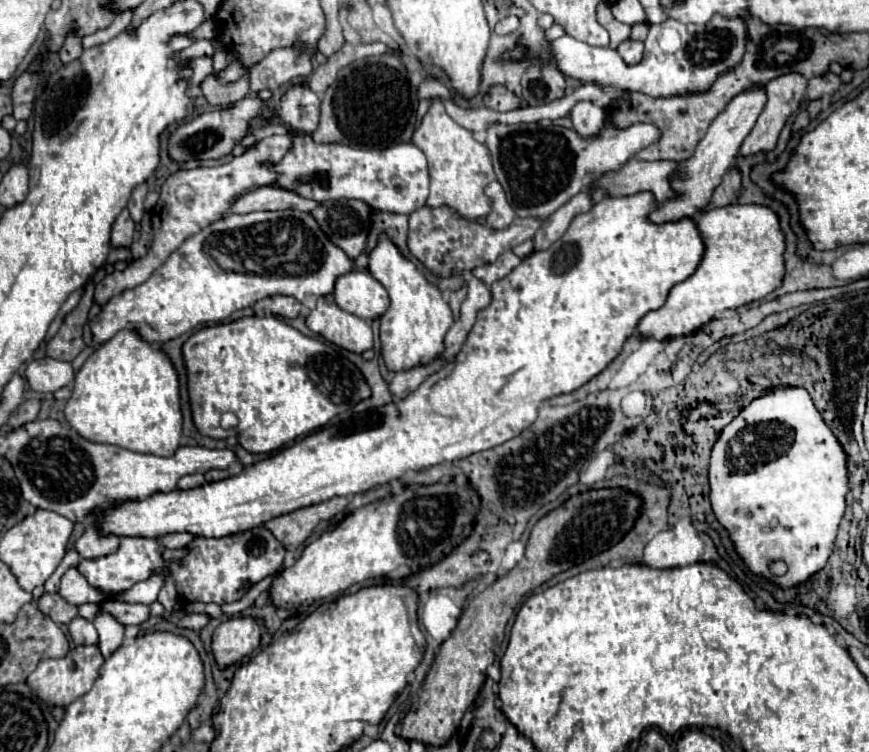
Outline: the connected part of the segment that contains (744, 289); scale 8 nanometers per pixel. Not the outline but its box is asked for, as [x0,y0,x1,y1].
[637,203,785,337]

